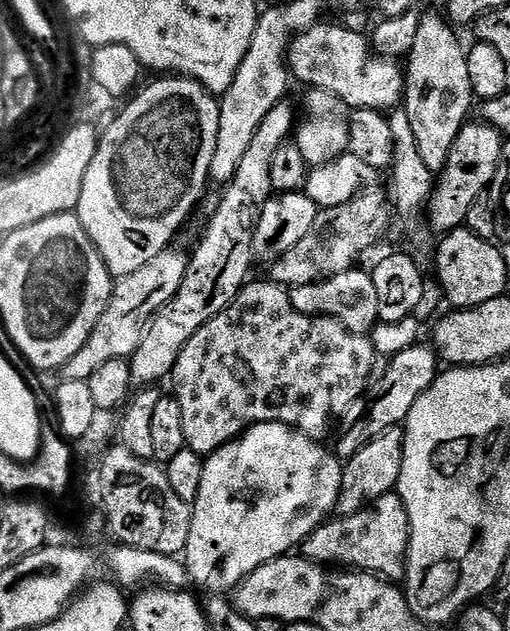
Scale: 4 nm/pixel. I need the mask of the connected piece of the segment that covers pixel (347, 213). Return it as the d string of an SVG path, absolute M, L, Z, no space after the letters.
M383 187L367 188L350 202L342 202L342 206L330 206L317 211L314 226L295 244L286 250L282 258L273 260L270 265L270 279L285 290L298 286L310 286L323 280L334 278L343 272L351 272L356 264L384 235L394 221L394 209L390 196Z

